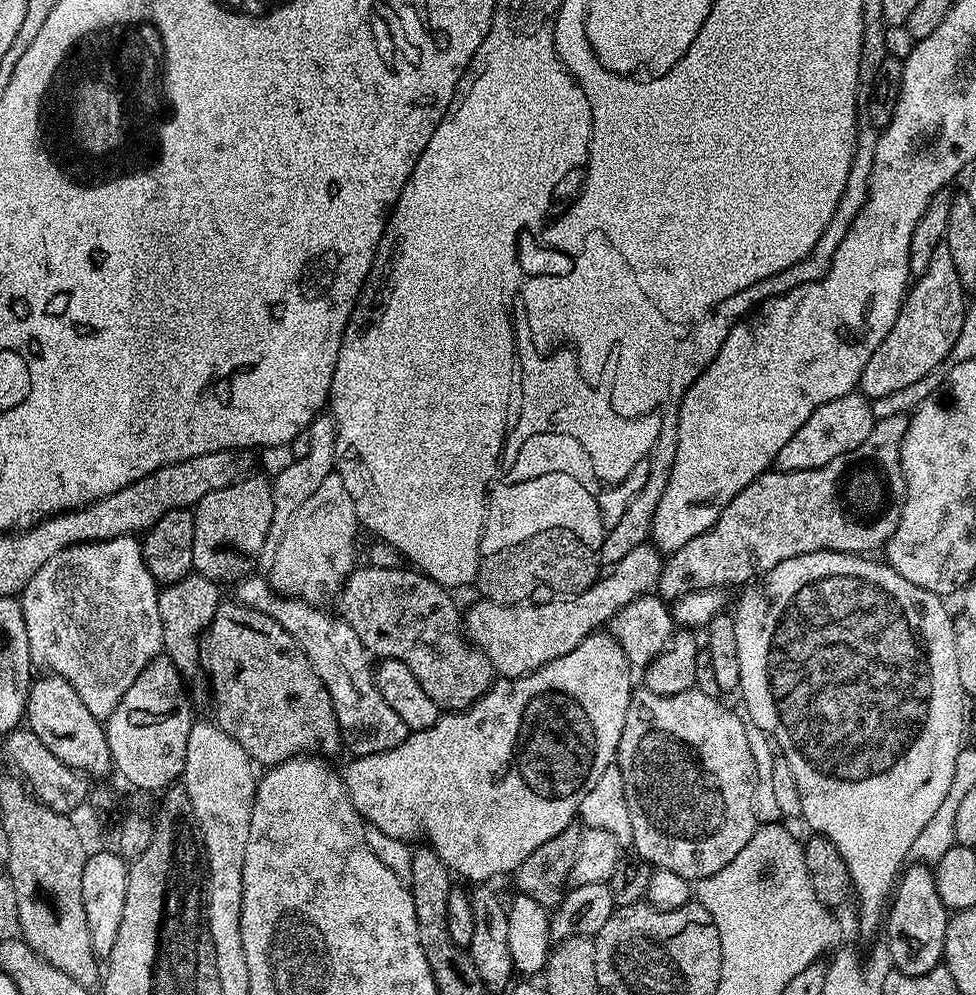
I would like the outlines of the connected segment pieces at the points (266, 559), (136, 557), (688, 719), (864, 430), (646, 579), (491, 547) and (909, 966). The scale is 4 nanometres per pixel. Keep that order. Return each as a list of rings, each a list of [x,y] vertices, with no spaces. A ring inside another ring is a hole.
[[[321,414],[312,421],[308,428],[310,434],[310,454],[301,460],[293,459],[272,480],[272,493],[274,494],[274,518],[270,522],[270,530],[266,534],[266,542],[262,546],[262,554],[258,558],[255,571],[266,574],[272,569],[274,554],[278,550],[278,542],[282,542],[282,534],[286,534],[286,526],[290,526],[290,518],[298,514],[298,506],[318,490],[318,485],[334,471],[336,459],[334,458],[334,446],[336,445],[336,424],[331,415]]]
[[[119,536],[109,540],[90,540],[87,544],[70,546],[66,550],[54,554],[54,558],[50,558],[50,562],[46,562],[46,566],[42,566],[42,570],[38,570],[38,574],[34,574],[34,578],[30,578],[30,582],[24,587],[23,593],[19,597],[22,614],[26,618],[26,638],[30,638],[30,658],[33,665],[37,669],[44,668],[40,670],[45,673],[66,678],[66,682],[70,682],[70,686],[74,686],[74,690],[78,690],[78,698],[82,698],[82,702],[86,702],[86,710],[90,710],[90,714],[101,718],[108,717],[116,709],[118,702],[122,702],[122,694],[126,694],[126,690],[130,690],[130,686],[134,686],[138,674],[142,674],[142,670],[146,670],[149,662],[161,655],[164,646],[162,622],[158,618],[160,593],[156,579],[152,577],[146,566],[140,545],[141,541],[136,536]]]
[[[643,686],[637,687],[630,698],[630,710],[626,710],[626,726],[622,726],[622,738],[618,742],[614,761],[615,767],[622,770],[624,797],[626,806],[630,806],[631,847],[636,848],[635,855],[652,865],[653,869],[670,870],[689,882],[710,878],[710,874],[718,874],[722,866],[734,862],[734,857],[740,853],[742,846],[746,846],[746,842],[750,842],[750,838],[756,833],[758,827],[754,818],[754,790],[758,783],[754,754],[750,754],[750,742],[746,739],[746,726],[741,713],[731,712],[722,701],[723,699],[707,696],[697,687],[686,690],[682,694],[669,696],[652,692]]]
[[[859,391],[846,394],[842,398],[834,398],[834,402],[826,402],[802,422],[798,434],[778,450],[774,461],[775,467],[781,472],[794,470],[814,470],[818,466],[826,466],[826,462],[834,462],[842,454],[862,446],[866,438],[870,438],[872,427],[877,418],[872,413],[872,401]]]
[[[642,542],[622,558],[611,569],[609,576],[601,575],[596,583],[584,592],[577,592],[571,598],[552,598],[545,604],[525,602],[514,605],[500,605],[483,598],[462,616],[462,628],[472,645],[495,666],[504,678],[528,676],[546,666],[562,654],[570,654],[587,636],[603,629],[612,615],[622,610],[640,596],[647,596],[660,583],[660,571],[664,569],[662,553],[655,544]]]
[[[549,478],[531,483],[518,482],[516,486],[507,487],[503,482],[497,483],[488,494],[488,512],[484,515],[484,529],[480,539],[481,557],[497,554],[506,547],[515,546],[526,541],[534,534],[544,530],[557,529],[573,531],[590,549],[599,550],[606,535],[606,526],[602,522],[602,514],[598,510],[596,496],[578,478]]]
[[[911,863],[899,877],[886,908],[886,943],[893,969],[907,976],[917,976],[941,967],[949,915],[949,908],[938,898],[935,871],[927,864]]]

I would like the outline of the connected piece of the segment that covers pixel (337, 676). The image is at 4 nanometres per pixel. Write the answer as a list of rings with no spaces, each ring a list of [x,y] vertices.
[[[260,574],[245,576],[235,588],[235,599],[239,603],[277,620],[306,654],[330,694],[340,723],[343,747],[349,748],[353,757],[394,750],[410,735],[406,722],[402,722],[402,718],[390,710],[386,698],[378,694],[374,660],[366,646],[362,646],[362,638],[358,638],[339,615],[327,616],[323,607],[273,592],[272,585]]]

